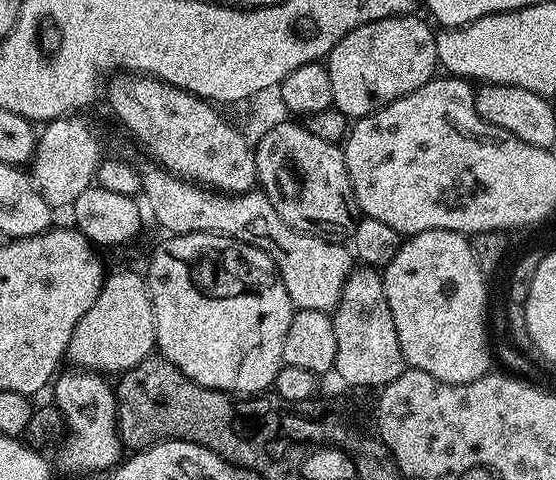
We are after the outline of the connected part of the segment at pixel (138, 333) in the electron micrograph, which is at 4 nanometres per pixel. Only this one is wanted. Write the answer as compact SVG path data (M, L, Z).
M121 271L118 275L110 274L105 280L104 287L95 305L83 313L79 325L75 325L75 333L69 342L67 359L74 368L98 373L124 373L130 371L135 365L150 358L154 354L157 345L157 326L155 325L155 313L153 302L149 296L149 284L144 274L136 275L133 271Z

